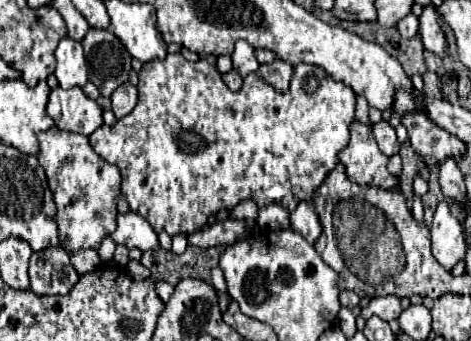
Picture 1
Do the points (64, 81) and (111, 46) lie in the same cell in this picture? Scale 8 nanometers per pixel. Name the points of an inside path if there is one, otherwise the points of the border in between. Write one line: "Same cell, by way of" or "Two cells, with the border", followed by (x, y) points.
Two cells, with the border (81, 42), (81, 45), (84, 49), (85, 63), (88, 71), (88, 81)

